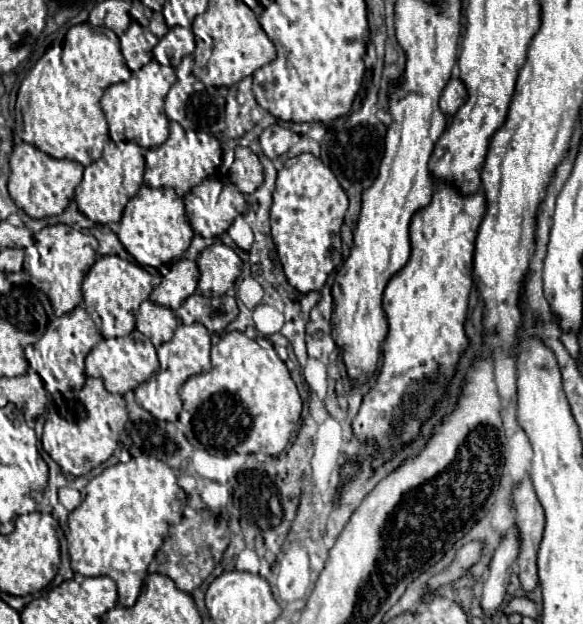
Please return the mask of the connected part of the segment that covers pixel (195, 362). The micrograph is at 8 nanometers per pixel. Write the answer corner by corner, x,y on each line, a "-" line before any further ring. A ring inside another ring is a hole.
181,323
175,329
175,335
171,341
163,343
157,349
159,361
161,361
161,371
157,373
155,381
157,387
153,391
147,389
135,389
135,399
141,407
145,407
153,417
161,419
161,421
177,421
179,413
181,413
181,401
179,401
179,387
197,373
203,371
211,371
211,361
209,361
209,351
211,351
211,339
205,327
201,327
201,323
191,323
185,325

